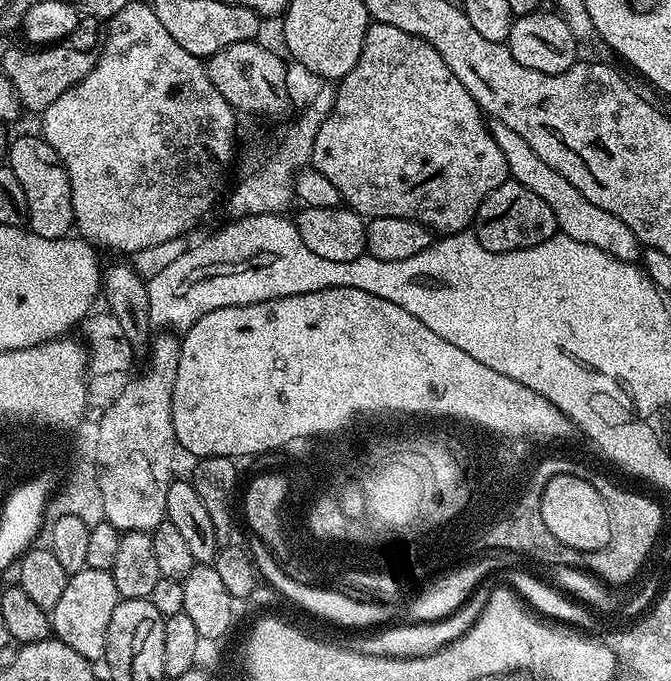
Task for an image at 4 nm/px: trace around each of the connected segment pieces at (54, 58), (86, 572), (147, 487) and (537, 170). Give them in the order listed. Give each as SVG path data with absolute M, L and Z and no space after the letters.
M40 46L35 52L35 47L12 48L4 56L2 70L10 78L10 82L16 87L16 93L20 95L20 103L35 114L43 114L54 102L54 98L62 98L66 90L73 88L96 65L96 56L93 53L83 52L80 48L62 48L66 46Z
M89 567L82 569L78 574L68 577L66 590L62 590L62 598L58 598L58 606L50 610L52 636L66 642L66 646L82 654L82 658L93 662L103 661L110 617L114 614L114 606L118 606L120 601L118 586L114 586L111 572Z
M164 330L159 333L160 336L156 341L153 339L152 353L148 356L148 369L145 370L144 376L140 376L136 380L136 392L120 392L113 402L112 408L108 408L100 416L100 425L94 432L94 439L98 442L98 455L100 464L102 465L101 476L99 482L101 484L102 505L105 510L104 519L107 523L112 524L122 534L125 532L150 532L160 525L166 519L166 490L172 485L174 473L172 473L172 459L178 453L178 445L176 435L174 434L174 422L172 421L172 399L174 398L174 382L178 382L178 358L180 357L180 341L179 335L173 334L171 331Z
M492 120L490 127L494 142L498 142L498 150L502 150L502 158L506 158L509 177L526 186L526 190L538 194L538 198L542 198L542 202L546 202L546 206L554 210L556 227L563 235L574 238L574 242L594 246L627 264L636 264L641 259L641 242L634 230L630 230L630 226L622 222L622 218L614 218L614 214L602 210L602 206L594 206L594 202L590 202L590 198L586 198L582 190L574 190L574 186L570 186L570 182L566 182L566 178L562 178L558 170L546 166L546 162L542 162L542 158L538 158L538 154L530 150L530 142L524 141L519 134L514 134L510 126L506 126L501 120Z

